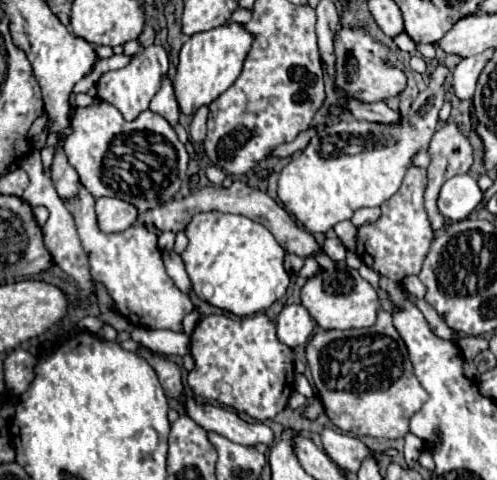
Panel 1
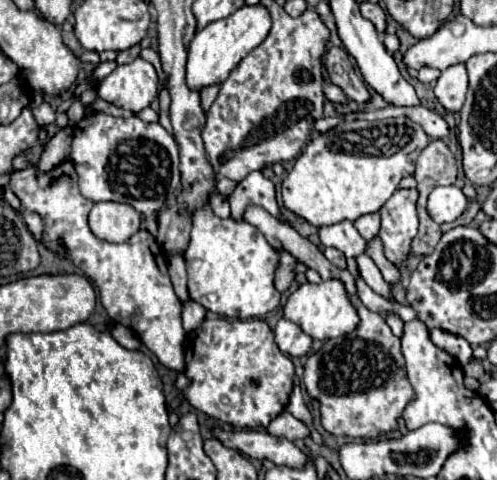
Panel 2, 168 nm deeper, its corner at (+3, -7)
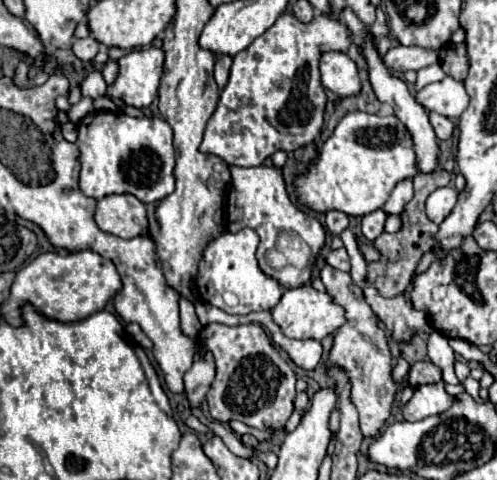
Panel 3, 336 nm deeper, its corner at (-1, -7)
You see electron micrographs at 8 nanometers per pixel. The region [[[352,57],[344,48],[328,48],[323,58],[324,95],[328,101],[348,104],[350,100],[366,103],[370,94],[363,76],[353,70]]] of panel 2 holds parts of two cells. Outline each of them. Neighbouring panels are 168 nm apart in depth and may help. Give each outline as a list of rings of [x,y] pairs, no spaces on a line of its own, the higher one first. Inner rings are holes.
[[[330,46],[323,58],[323,69],[327,72],[326,80],[343,90],[348,99],[366,103],[370,98],[368,85],[363,76],[353,70],[351,59],[344,48]]]
[[[324,69],[323,76],[325,78],[323,92],[326,99],[331,102],[337,102],[337,104],[348,104],[350,99],[348,99],[348,97],[346,97],[346,95],[343,94],[343,90],[333,85],[333,83],[331,83],[330,81],[326,80],[327,72]]]

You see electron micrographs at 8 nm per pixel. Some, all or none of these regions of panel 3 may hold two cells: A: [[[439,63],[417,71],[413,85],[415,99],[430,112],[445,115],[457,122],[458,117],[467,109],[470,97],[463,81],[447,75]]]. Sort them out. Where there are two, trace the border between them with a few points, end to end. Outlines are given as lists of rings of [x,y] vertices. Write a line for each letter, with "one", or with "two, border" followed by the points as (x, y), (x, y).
A: two, border (447, 75), (435, 82), (426, 84), (415, 92)

